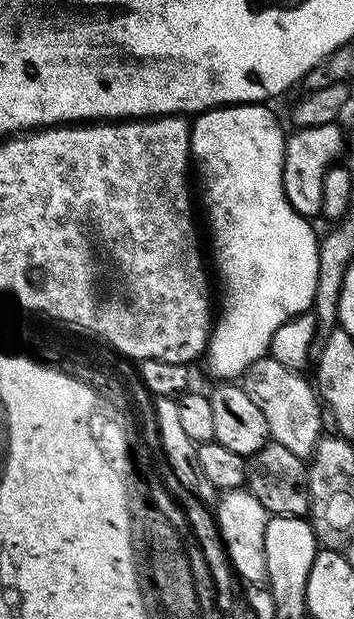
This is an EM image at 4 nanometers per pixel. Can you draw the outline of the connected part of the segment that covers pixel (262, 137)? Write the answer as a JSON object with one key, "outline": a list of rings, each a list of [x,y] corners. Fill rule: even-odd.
{"outline":[[[249,103],[246,105],[225,105],[218,109],[207,109],[191,122],[192,155],[194,173],[200,176],[200,197],[204,200],[204,213],[208,216],[208,233],[212,236],[212,257],[216,260],[216,269],[220,272],[220,285],[224,288],[224,298],[221,299],[220,314],[215,314],[214,324],[208,334],[206,362],[208,369],[216,379],[240,379],[256,364],[257,361],[269,356],[268,348],[274,339],[274,331],[282,327],[290,318],[311,310],[314,291],[318,283],[318,233],[312,230],[313,222],[303,217],[294,207],[290,207],[290,199],[286,199],[286,191],[282,187],[282,167],[284,166],[285,130],[280,130],[280,121],[268,110],[264,103]]]}

